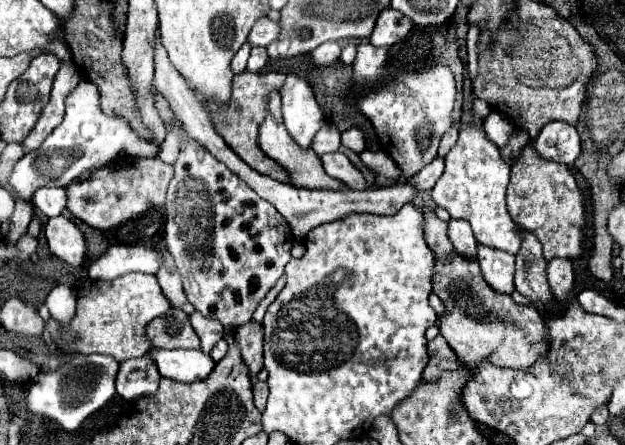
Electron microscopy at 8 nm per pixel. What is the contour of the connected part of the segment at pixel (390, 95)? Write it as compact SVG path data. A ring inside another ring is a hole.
M358 45L358 55L354 61L354 81L366 87L366 95L360 99L362 113L372 121L384 151L394 157L402 175L408 179L426 167L438 155L438 143L442 133L452 125L454 107L454 75L444 65L434 65L420 73L404 73L396 79L384 73L388 59L388 49L378 49L374 45Z

